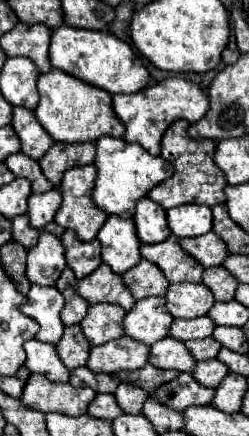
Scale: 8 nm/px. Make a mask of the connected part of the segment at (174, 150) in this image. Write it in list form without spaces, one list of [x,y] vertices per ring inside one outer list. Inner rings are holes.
[[[176,120],[164,134],[162,138],[162,158],[172,162],[176,172],[170,180],[158,184],[156,188],[150,190],[150,198],[156,200],[162,208],[174,208],[182,204],[204,204],[204,206],[214,206],[222,204],[226,200],[224,188],[228,182],[224,180],[224,174],[216,168],[216,162],[212,160],[216,152],[216,142],[214,140],[194,140],[188,136],[188,120]]]

